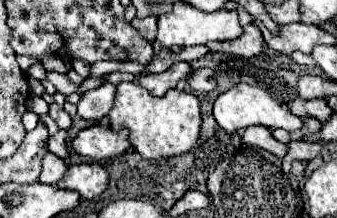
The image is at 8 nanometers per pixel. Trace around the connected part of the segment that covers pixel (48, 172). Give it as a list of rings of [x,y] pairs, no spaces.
[[[46,152],[44,160],[42,160],[42,172],[40,172],[40,182],[42,184],[56,184],[64,172],[66,172],[66,162],[62,158],[58,158],[52,152]]]

